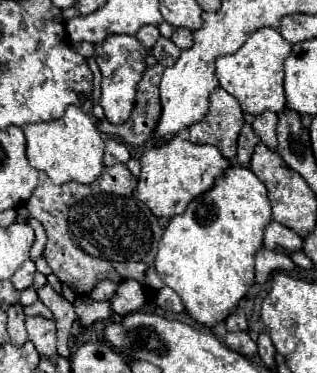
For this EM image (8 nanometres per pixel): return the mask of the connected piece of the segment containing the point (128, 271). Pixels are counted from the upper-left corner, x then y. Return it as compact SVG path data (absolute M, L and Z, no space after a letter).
M114 164L106 166L100 174L100 178L94 184L52 184L52 180L38 171L38 184L30 200L16 210L16 222L26 222L30 218L36 218L48 236L48 242L44 246L44 258L52 272L58 276L58 280L72 288L74 292L86 296L92 292L92 288L102 282L104 278L114 282L124 282L128 278L134 278L138 282L144 282L144 272L154 266L158 242L162 238L162 228L158 226L158 218L146 208L144 202L140 202L134 196L136 190L136 178L130 174L126 164Z

